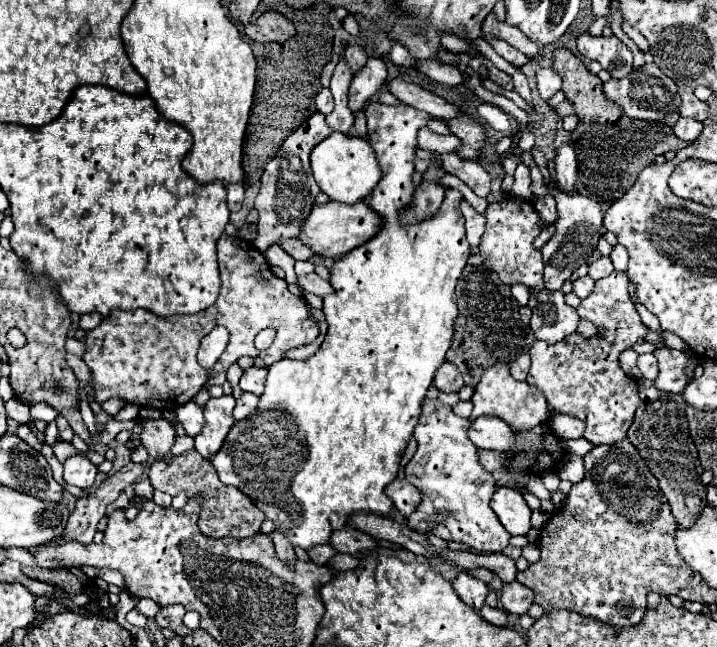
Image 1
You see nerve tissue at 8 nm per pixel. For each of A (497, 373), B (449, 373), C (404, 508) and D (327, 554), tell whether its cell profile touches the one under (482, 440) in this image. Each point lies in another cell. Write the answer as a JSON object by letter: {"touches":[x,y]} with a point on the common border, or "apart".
{"A":{"touches":[498,418]},"B":"apart","C":"apart","D":"apart"}

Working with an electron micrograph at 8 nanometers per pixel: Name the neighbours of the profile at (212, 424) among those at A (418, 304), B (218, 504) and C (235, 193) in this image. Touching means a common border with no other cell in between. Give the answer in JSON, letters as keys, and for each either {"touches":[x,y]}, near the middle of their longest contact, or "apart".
{"A":{"touches":[224,441]},"B":{"touches":[201,454]},"C":"apart"}

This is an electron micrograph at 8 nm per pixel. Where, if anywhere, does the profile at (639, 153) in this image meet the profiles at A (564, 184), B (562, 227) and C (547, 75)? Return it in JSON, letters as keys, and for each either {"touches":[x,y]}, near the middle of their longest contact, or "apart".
{"A":{"touches":[577,166]},"B":{"touches":[591,195]},"C":{"touches":[559,75]}}

